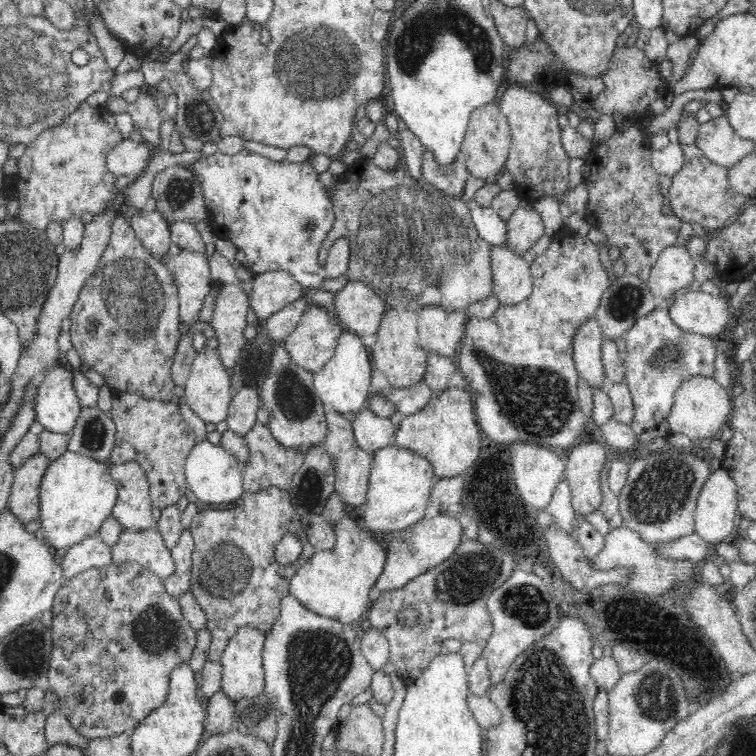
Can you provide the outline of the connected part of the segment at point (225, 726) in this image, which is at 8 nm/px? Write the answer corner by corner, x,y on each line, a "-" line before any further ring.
220,690
205,698
205,734
226,732
233,726
235,701

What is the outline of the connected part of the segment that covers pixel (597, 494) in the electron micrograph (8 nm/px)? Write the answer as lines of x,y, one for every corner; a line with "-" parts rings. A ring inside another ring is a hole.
588,442
569,451
563,475
571,489
571,507
576,515
590,514
602,503
606,449
598,442

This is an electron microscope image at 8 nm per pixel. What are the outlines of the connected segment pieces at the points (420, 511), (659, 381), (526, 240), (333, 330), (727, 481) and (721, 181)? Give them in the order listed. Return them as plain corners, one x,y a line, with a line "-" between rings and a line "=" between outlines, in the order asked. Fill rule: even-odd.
394,444
376,450
361,523
374,535
384,538
411,527
424,518
435,480
432,464
416,451
=
656,308
642,316
625,332
626,351
625,378
630,389
634,407
631,428
637,438
638,447
650,445
657,437
667,438
670,434
670,414
674,393
679,382
690,375
714,376
716,345
714,338
684,332
668,316
667,309
=
518,205
505,224
506,244
522,253
536,244
545,229
542,217
532,206
=
312,305
304,310
295,329
285,339
286,349
296,364
317,373
335,353
344,330
334,312
=
725,469
714,470
704,482
695,509
695,531
708,544
732,540
737,515
736,482
=
678,142
678,145
683,152
684,162
682,168
671,177
667,202
681,221
697,222
704,231
711,233
722,228
728,220
736,218
749,197
731,188
726,166
710,162
695,144

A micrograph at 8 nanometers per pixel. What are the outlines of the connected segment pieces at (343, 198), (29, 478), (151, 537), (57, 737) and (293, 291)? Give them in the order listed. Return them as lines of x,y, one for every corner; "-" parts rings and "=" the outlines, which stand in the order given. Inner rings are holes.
370,158
358,159
326,192
335,210
335,224
319,248
319,263
325,263
330,246
340,238
349,243
350,256
349,264
340,276
323,279
322,290
335,293
346,281
364,281
384,303
398,294
398,298
410,298
410,306
416,308
443,306
455,309
468,308
471,303
492,292
491,246
478,233
469,212
469,203
418,180
403,162
393,169
386,169
375,165
=
38,453
24,461
22,466
13,472
13,484
7,506
24,524
38,520
40,516
39,486
49,462
44,455
=
155,526
137,531
123,528
111,546
115,564
136,562
157,574
162,580
175,571
171,550
=
61,710
46,716
43,733
45,742
48,745
68,743
78,747
80,750
88,748
88,737
82,735
=
268,269
262,274
252,274
250,281
249,306
256,312
258,322
302,296
303,288
285,270

